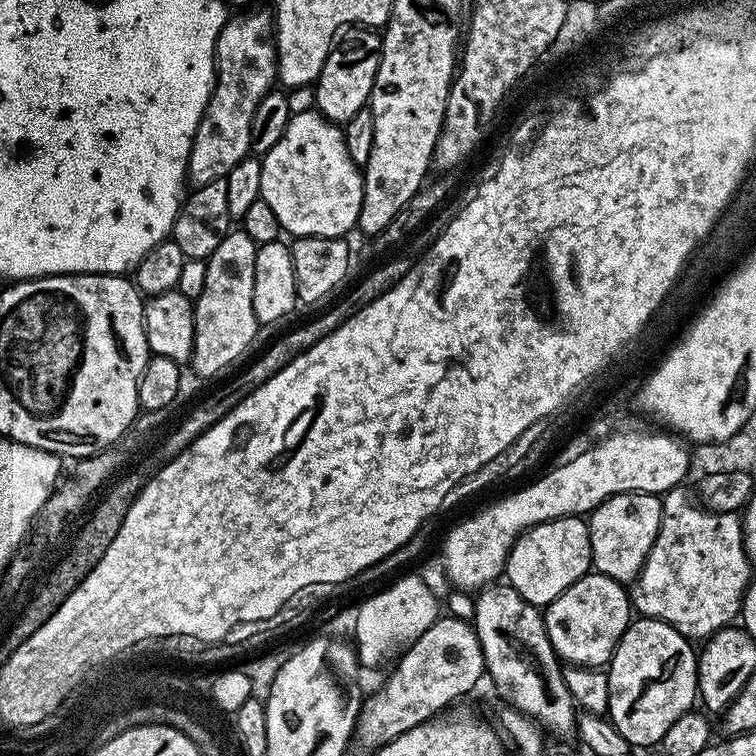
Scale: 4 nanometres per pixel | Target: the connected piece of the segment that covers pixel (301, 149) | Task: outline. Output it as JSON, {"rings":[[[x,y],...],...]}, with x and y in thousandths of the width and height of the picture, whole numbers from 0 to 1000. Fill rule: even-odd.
{"rings":[[[417,146],[396,148],[382,153],[373,183],[362,188],[357,200],[348,202],[343,263],[362,278],[372,303],[386,315],[459,313],[459,307],[476,295],[481,255],[478,218],[463,209],[451,165],[439,163]]]}

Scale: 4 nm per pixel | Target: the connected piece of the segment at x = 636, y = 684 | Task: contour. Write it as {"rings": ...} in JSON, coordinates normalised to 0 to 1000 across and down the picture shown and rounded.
{"rings":[[[841,817],[832,824],[802,880],[807,907],[802,947],[832,987],[872,985],[881,966],[922,930],[922,877],[917,848],[909,847],[890,825],[861,817]]]}

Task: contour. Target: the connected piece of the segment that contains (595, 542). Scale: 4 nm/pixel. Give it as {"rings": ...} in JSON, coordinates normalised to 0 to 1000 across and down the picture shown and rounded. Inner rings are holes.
{"rings":[[[824,651],[802,659],[776,684],[783,751],[831,775],[847,761],[873,700],[874,657],[860,651]]]}

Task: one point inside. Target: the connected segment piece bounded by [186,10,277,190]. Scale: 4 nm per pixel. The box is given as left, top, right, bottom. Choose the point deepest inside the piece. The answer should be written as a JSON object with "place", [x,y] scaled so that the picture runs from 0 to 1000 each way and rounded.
{"place":[325,65]}

